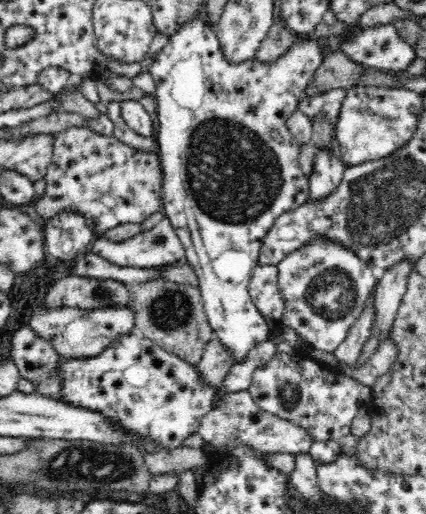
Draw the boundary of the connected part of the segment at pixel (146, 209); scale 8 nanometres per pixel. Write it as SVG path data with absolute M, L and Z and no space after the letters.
M72 127L55 134L52 162L47 167L45 194L36 203L36 211L42 220L58 216L62 209L78 211L78 214L92 220L97 233L126 223L142 224L154 213L162 211L163 173L159 153L144 152L122 143L118 138L105 136L87 127Z

